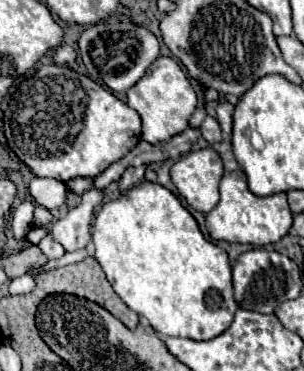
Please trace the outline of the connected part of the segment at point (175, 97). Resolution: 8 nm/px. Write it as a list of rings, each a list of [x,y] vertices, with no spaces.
[[[159,56],[145,76],[127,90],[127,104],[141,116],[141,138],[149,144],[161,144],[187,128],[187,120],[197,108],[197,94],[181,66],[173,58]]]

